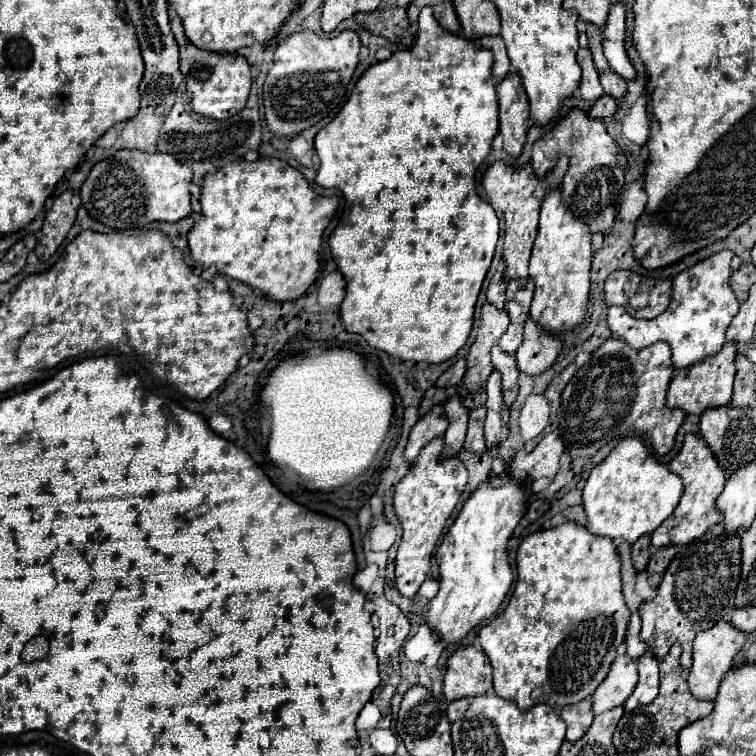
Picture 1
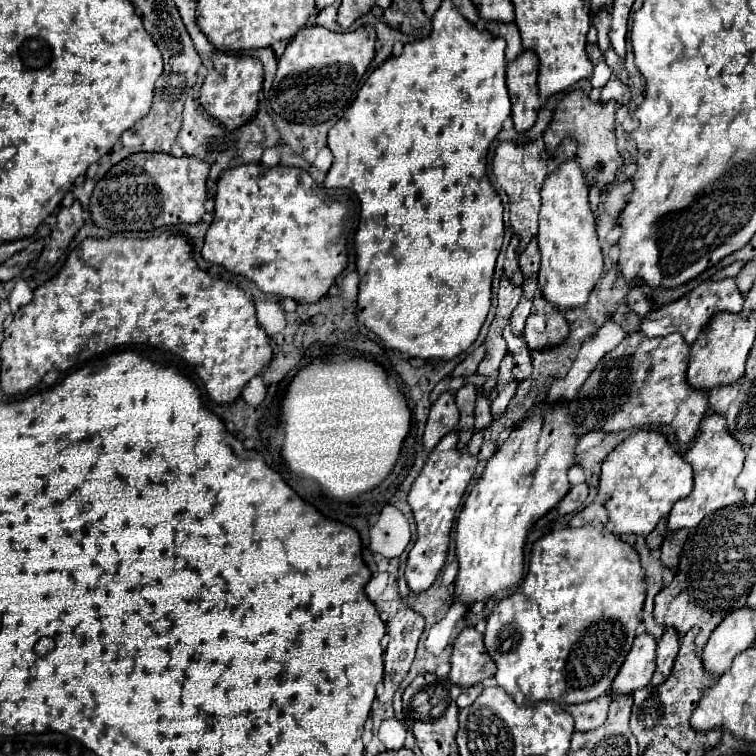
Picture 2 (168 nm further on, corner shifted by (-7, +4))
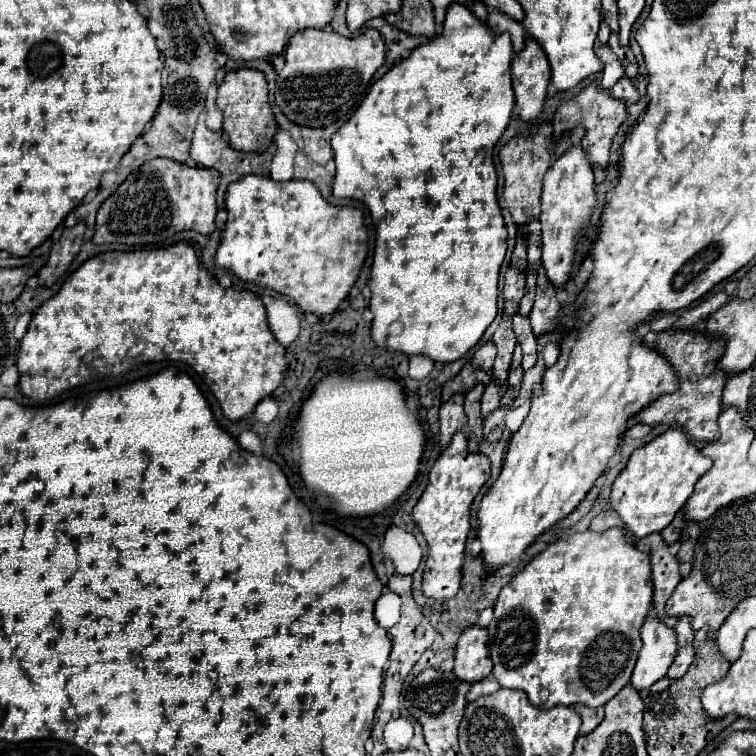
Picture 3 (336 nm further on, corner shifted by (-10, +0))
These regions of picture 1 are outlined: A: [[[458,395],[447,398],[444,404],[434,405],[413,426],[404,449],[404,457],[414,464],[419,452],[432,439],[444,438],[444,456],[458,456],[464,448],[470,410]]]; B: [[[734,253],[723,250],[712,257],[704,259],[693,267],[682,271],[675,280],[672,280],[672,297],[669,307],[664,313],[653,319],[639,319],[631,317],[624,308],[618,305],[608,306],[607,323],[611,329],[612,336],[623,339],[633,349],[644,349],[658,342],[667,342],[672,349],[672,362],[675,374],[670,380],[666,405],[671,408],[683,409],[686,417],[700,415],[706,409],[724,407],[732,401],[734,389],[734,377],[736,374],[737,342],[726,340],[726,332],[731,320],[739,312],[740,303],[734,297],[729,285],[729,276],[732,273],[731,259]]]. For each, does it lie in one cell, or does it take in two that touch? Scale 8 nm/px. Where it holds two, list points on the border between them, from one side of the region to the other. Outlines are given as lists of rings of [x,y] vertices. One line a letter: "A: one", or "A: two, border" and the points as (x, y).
A: two, border (444, 404), (444, 413), (447, 418), (444, 437)
B: two, border (726, 340), (718, 351), (675, 372)

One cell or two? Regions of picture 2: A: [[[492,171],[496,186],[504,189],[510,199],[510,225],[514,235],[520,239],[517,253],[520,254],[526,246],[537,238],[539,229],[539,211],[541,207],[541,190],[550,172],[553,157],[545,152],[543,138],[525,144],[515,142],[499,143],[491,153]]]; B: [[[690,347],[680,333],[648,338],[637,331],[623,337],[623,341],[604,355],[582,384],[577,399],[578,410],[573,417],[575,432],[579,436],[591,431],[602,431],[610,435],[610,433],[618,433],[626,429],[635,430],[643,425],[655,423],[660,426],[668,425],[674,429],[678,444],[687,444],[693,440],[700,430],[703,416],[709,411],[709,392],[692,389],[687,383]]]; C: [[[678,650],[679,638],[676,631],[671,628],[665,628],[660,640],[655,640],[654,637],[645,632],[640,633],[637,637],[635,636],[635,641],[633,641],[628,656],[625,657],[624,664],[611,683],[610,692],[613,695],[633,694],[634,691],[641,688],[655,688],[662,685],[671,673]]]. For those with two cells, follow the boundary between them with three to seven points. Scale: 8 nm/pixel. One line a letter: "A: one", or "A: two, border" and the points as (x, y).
A: one
B: one
C: two, border (657, 640), (654, 649), (654, 670), (646, 685), (647, 687)

